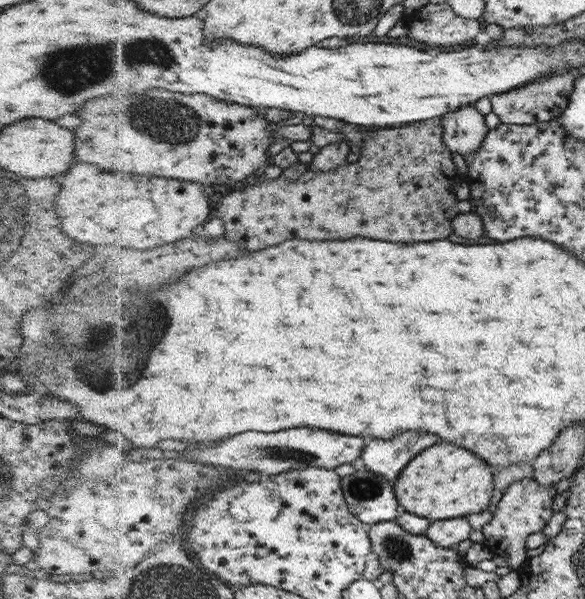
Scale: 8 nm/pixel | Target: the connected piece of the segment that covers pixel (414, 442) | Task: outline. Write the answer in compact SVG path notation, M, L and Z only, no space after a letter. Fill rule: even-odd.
M404 431L402 435L394 435L390 441L367 441L361 458L370 472L392 483L406 467L406 463L410 463L420 453L420 449L424 451L436 443L440 443L440 437L434 433L422 433L420 439L420 431Z

